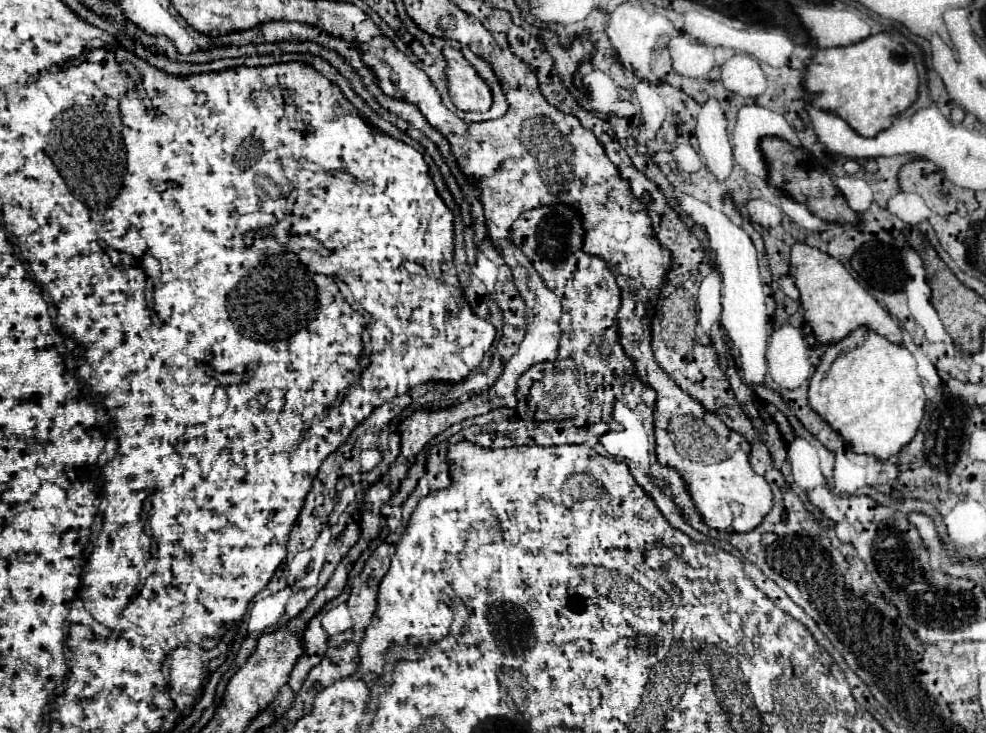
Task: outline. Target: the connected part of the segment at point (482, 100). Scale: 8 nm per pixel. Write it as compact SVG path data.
M445 48L447 58L447 82L453 104L465 112L487 112L493 104L493 92L489 84L477 74L477 70L455 48Z

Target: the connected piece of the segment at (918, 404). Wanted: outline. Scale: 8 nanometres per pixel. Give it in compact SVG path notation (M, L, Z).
M867 326L829 344L809 382L809 404L859 454L887 460L915 436L925 406L925 392L913 354Z

